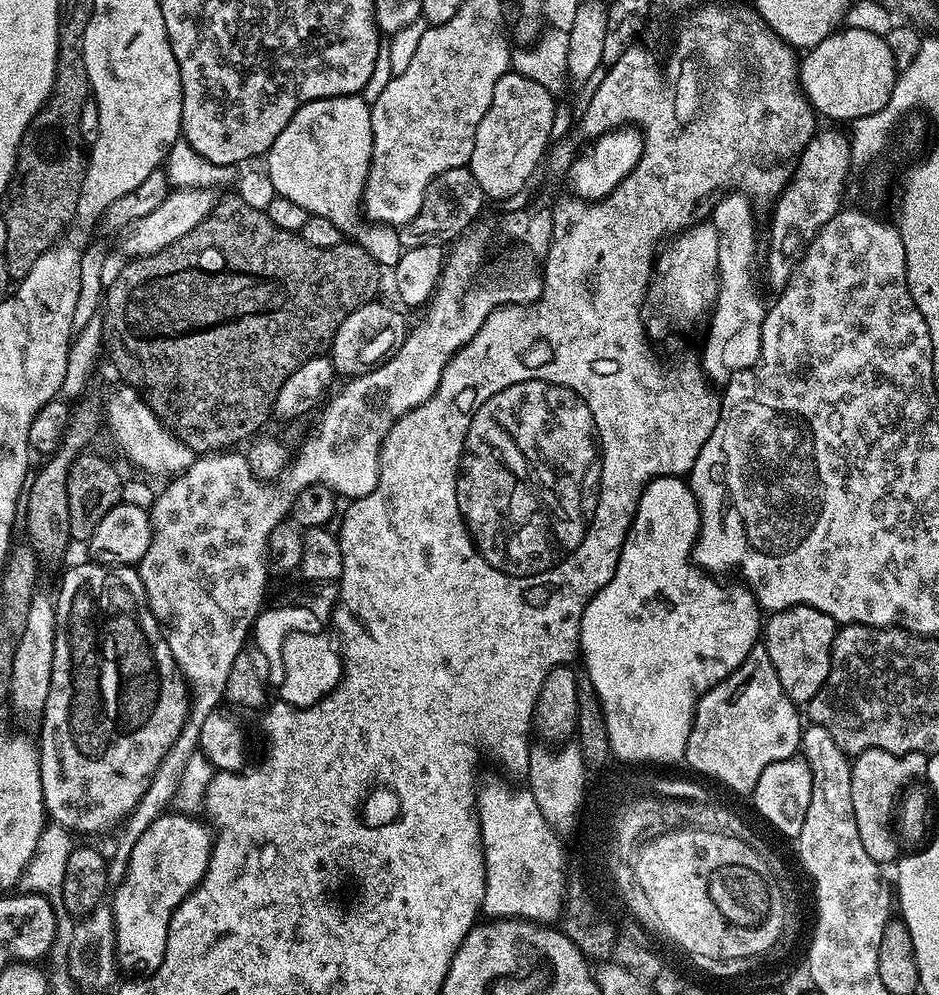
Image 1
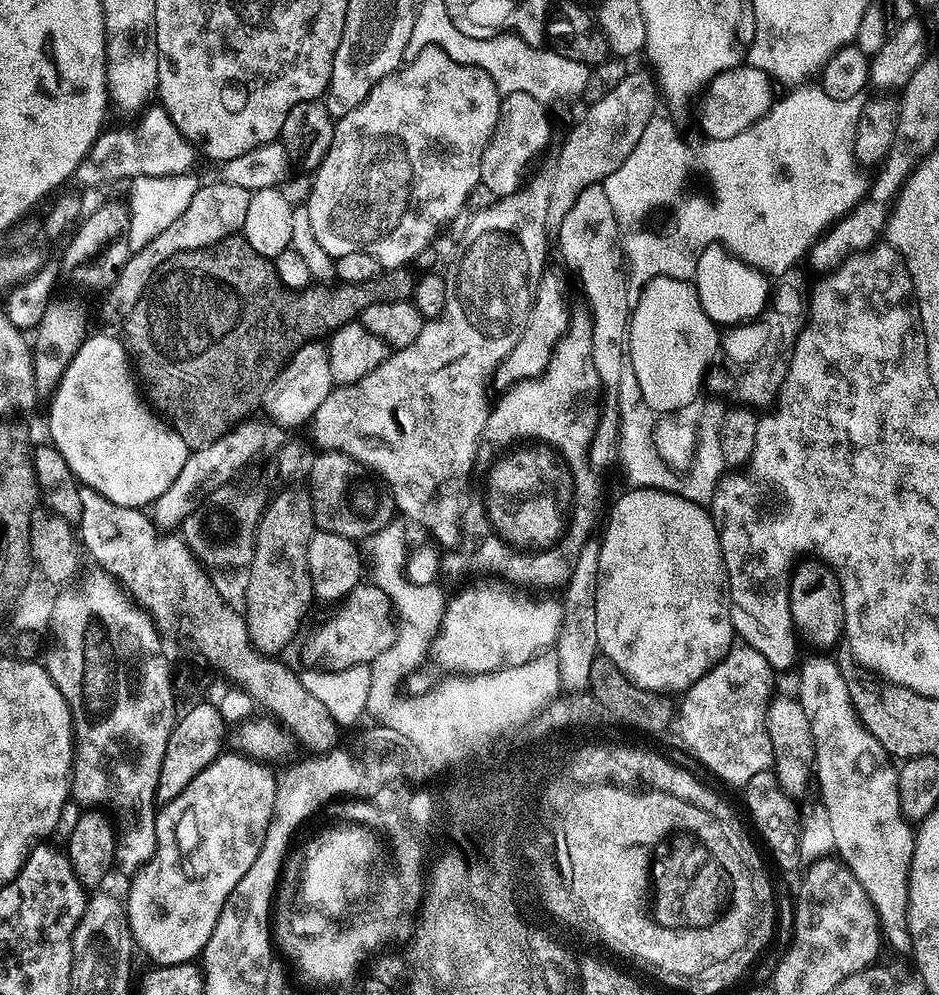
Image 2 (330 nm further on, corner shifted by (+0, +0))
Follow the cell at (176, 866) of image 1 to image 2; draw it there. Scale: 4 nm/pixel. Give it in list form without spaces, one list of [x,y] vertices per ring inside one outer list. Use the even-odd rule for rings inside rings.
[[[245,754],[237,755],[217,756],[215,762],[206,766],[206,770],[178,794],[178,798],[155,813],[156,849],[139,872],[131,877],[128,900],[126,896],[131,939],[137,949],[140,947],[153,960],[153,965],[187,964],[203,953],[227,896],[251,870],[263,849],[267,827],[272,820],[278,776],[268,769],[271,767],[267,763]]]

